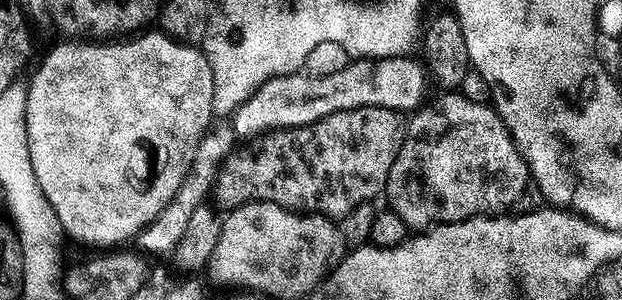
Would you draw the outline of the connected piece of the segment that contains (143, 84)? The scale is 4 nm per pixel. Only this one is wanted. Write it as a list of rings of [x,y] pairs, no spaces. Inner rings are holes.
[[[140,32],[135,36],[129,37],[127,40],[63,40],[44,59],[40,62],[40,67],[32,74],[32,82],[27,83],[28,95],[26,96],[26,136],[30,144],[30,164],[34,168],[34,176],[38,176],[38,184],[42,184],[42,192],[46,192],[46,200],[50,200],[50,204],[54,208],[54,212],[58,212],[58,220],[62,224],[65,235],[69,239],[72,238],[76,242],[85,242],[88,246],[100,246],[96,248],[116,248],[121,244],[128,244],[128,242],[137,237],[140,231],[145,230],[149,224],[156,219],[156,217],[163,212],[166,204],[170,204],[170,200],[178,192],[178,188],[182,184],[182,180],[186,180],[186,172],[190,172],[190,164],[196,155],[198,144],[203,140],[205,134],[208,133],[210,127],[214,122],[214,115],[212,112],[213,100],[213,76],[210,72],[210,66],[204,56],[203,49],[195,46],[186,46],[182,42],[177,42],[174,38],[169,38],[162,32],[155,32],[156,34],[148,34],[149,32]]]

